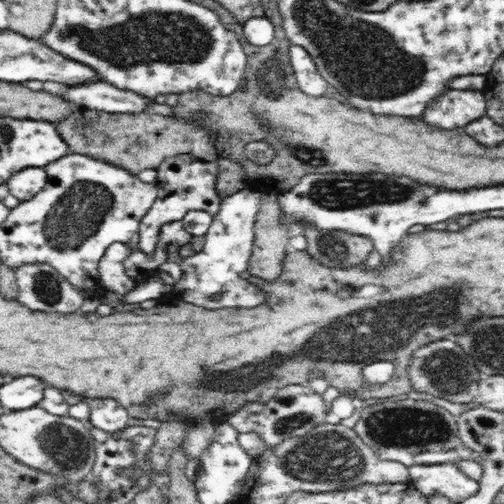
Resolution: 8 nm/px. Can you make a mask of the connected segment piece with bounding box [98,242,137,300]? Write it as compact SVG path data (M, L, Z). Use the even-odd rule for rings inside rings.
M116 242L106 248L104 256L98 262L102 286L114 292L120 300L124 298L124 294L134 291L137 286L137 282L126 275L123 265L123 260L130 253L130 247L127 244Z

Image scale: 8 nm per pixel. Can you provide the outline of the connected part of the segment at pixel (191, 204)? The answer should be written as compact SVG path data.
M178 154L178 156L166 158L155 170L158 173L154 183L158 188L157 200L139 226L139 249L148 256L156 252L162 226L173 221L181 221L188 212L196 210L208 212L214 218L218 215L223 200L216 189L219 174L216 161L204 161L192 154Z

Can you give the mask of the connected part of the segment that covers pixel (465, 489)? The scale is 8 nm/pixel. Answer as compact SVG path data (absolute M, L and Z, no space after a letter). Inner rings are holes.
M456 461L409 466L409 480L426 497L439 492L456 503L472 496L479 486L457 468Z

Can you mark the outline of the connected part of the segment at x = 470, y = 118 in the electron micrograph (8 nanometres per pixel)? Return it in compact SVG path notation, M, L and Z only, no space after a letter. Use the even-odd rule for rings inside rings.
M446 89L425 109L424 122L442 128L462 128L486 115L487 102L481 90Z

